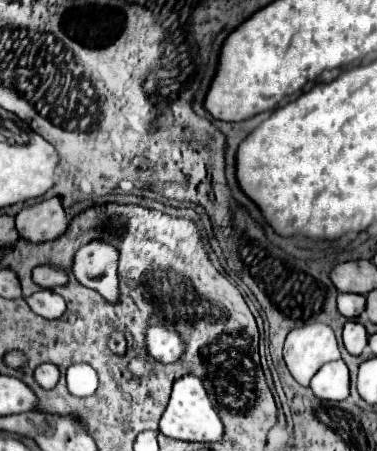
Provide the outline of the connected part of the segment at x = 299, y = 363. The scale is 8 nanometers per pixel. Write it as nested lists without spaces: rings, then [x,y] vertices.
[[[310,323],[292,329],[284,343],[284,361],[292,377],[300,385],[308,385],[318,369],[340,357],[338,341],[332,327],[324,323]]]

